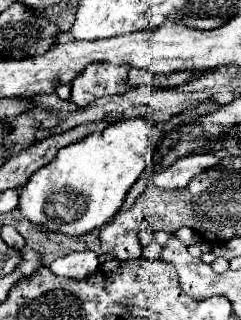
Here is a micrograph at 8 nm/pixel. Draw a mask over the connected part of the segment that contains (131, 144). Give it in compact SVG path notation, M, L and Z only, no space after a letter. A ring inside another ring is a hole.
M134 117L112 123L102 133L88 135L74 145L62 147L52 163L38 169L22 187L22 215L44 229L72 237L82 237L92 229L104 227L118 213L130 187L150 167L160 137L162 131L150 117ZM144 135L150 135L150 141L146 141Z

